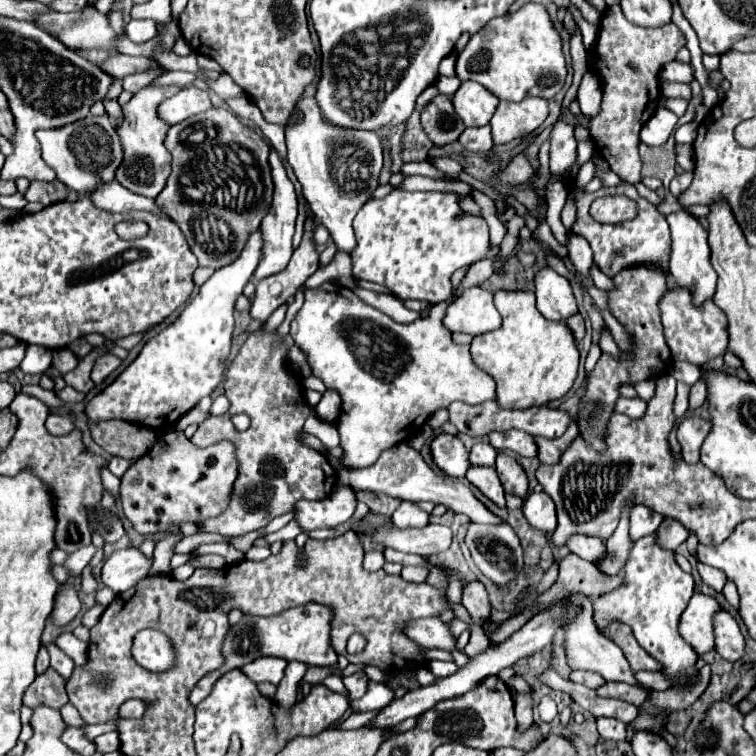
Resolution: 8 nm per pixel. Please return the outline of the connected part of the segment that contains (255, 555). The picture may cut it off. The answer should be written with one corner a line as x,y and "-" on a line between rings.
253,546
246,554
245,558
252,561
261,561
268,558
271,551
267,546

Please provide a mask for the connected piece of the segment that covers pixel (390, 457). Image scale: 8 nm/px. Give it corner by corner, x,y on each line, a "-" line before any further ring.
403,440
401,444
395,444
387,450
381,452
375,464
361,468
361,470
349,470
349,472
339,472
339,484
349,484
353,490
369,490
369,492
381,492
399,500
409,500
409,502
421,502
429,500
435,504
443,504
459,514
469,516
471,522
479,524
499,524
501,520
493,516
471,492
469,486
461,484
457,478
443,478
435,474
429,464
423,460
423,456
409,444
409,440

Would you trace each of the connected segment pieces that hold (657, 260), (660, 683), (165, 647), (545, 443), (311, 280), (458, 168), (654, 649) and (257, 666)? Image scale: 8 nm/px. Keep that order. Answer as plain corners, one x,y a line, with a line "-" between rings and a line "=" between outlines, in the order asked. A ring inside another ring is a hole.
621,184
615,188
601,188
593,194
585,194
583,190
577,192
577,222
573,230
581,234
593,248
595,254
595,264
605,272
607,276
615,276
621,268
627,268
629,264
661,264
661,268
667,270
667,258
669,258
669,248
671,248
671,236
669,236
669,226
665,222
665,216
661,216
651,202
641,198
637,190
631,184
-
601,196
627,196
633,202
637,202
637,216
633,220
617,222
617,224
601,224
595,222
589,216
589,206
593,200
=
639,671
635,677
640,684
657,691
664,691
673,686
672,680
667,679
661,672
=
155,630
139,632
133,640
131,652
143,668
155,670
155,672
163,672
163,670
171,668
171,664
175,660
167,636
163,636
161,632
155,632
=
571,422
569,424
569,428
567,428
567,432
561,436
561,438
557,438
557,440
541,440
539,436
535,438
537,440
537,444
539,444
539,462
541,464
557,464
559,460
561,460
561,454
573,444
573,440
579,436
579,432
577,432
577,424
575,422
=
335,252
333,260
319,268
315,274
311,274
305,282
305,288
315,288
323,282
337,282
345,288
353,288
353,276
351,276
351,260
349,260
349,254
347,252
=
435,158
433,164
441,170
441,172
447,172
447,174
461,174
463,172
463,166
451,158
=
657,534
639,538
623,568
623,584
609,594
593,600
593,618
597,628
605,628
609,622
623,622
631,626
639,646
663,664
663,674
677,678
677,684
691,682
697,676
695,660
697,652
679,636
677,624
681,612
687,608
693,596
693,576
685,574
675,562
675,552
669,552
657,542
=
261,658
257,662
251,662
251,664
245,664
241,670
253,680
253,682
273,682
273,684
279,684
279,680
283,678
283,670
285,670
287,662
281,660
281,658

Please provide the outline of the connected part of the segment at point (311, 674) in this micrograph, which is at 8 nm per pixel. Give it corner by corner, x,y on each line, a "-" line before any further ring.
311,666
310,668
308,668
305,676
301,680
299,688
304,682
308,682
309,684
322,683
326,677
333,675
335,671
336,667
327,668
327,667

